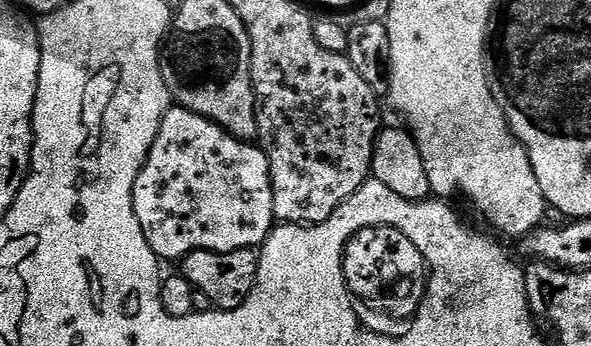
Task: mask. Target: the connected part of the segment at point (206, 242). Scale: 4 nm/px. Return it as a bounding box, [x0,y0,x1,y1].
[133,105,275,261]

